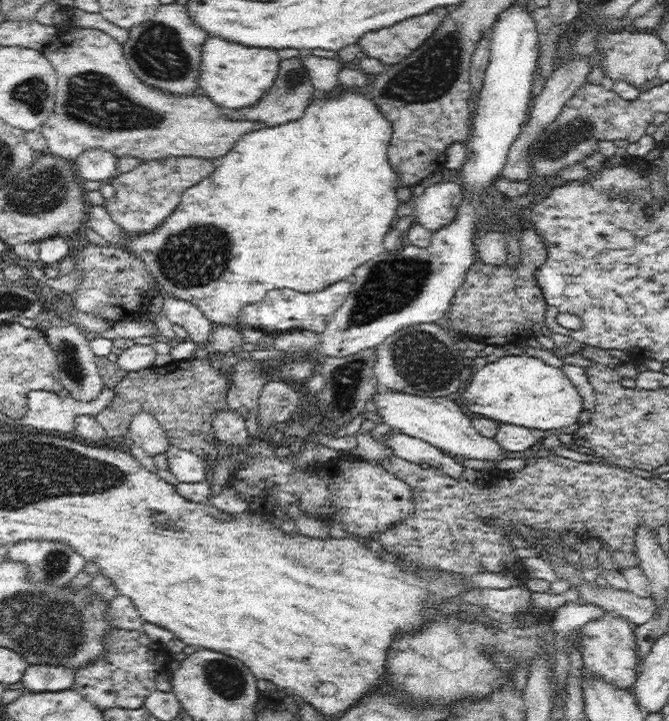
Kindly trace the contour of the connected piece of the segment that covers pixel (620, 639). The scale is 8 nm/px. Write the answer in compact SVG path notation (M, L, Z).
M607 612L602 617L590 620L579 628L581 632L581 653L583 654L583 672L586 677L600 677L600 679L614 684L614 687L628 689L632 688L637 679L638 656L636 651L636 641L634 630L629 621L622 620L622 617L614 613Z

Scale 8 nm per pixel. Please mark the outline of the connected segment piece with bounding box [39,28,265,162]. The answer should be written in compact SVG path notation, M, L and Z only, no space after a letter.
M77 28L72 33L68 30L42 52L57 76L54 110L39 129L47 142L46 151L54 156L75 162L86 149L102 147L121 160L128 156L140 161L198 156L218 162L242 136L265 128L258 120L231 120L208 95L170 94L144 84L128 67L122 44L100 30Z

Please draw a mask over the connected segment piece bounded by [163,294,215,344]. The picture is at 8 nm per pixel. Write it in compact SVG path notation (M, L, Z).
M163 294L163 312L174 325L182 326L188 332L188 339L196 344L210 344L214 324L195 305L179 298Z

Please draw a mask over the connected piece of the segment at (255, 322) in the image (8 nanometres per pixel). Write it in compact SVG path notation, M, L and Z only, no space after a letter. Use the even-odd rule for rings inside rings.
M344 279L340 282L330 284L320 292L298 292L292 289L276 289L266 293L260 302L248 304L240 314L241 326L247 325L268 332L295 331L306 329L317 333L324 332L328 322L332 320L334 312L344 304L350 294L350 280Z

